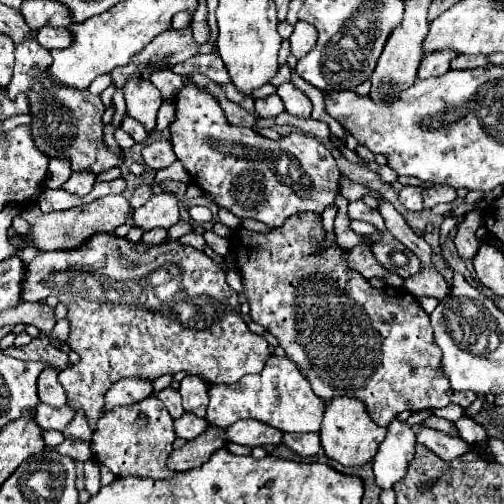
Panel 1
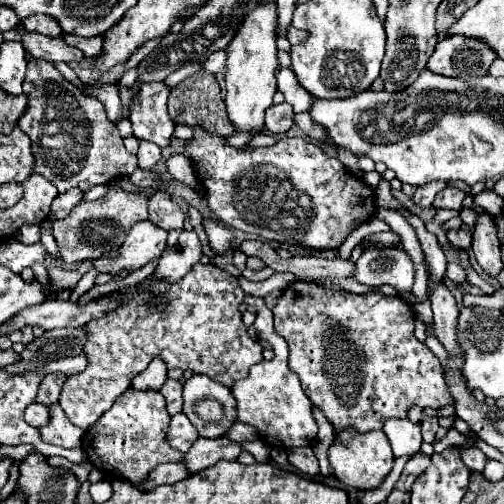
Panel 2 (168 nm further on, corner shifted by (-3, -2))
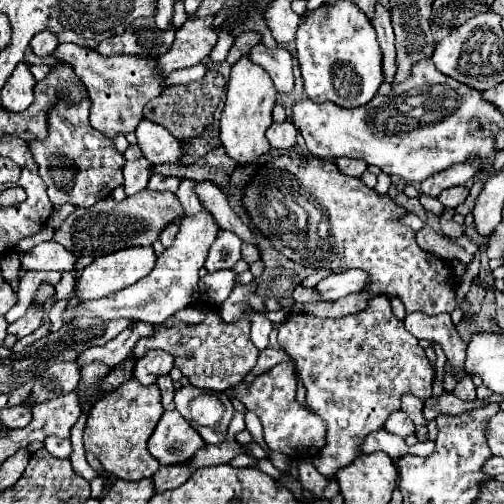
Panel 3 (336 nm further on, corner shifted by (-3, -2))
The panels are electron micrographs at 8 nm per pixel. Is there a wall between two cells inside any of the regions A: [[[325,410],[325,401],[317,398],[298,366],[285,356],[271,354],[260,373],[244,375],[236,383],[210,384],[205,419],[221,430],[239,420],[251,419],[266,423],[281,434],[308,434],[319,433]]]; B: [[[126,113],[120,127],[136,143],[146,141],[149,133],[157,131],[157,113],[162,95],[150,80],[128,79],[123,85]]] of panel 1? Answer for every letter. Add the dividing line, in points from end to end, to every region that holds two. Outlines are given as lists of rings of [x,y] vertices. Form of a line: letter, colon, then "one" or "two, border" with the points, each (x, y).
A: one
B: two, border (127, 113), (138, 122), (148, 133)

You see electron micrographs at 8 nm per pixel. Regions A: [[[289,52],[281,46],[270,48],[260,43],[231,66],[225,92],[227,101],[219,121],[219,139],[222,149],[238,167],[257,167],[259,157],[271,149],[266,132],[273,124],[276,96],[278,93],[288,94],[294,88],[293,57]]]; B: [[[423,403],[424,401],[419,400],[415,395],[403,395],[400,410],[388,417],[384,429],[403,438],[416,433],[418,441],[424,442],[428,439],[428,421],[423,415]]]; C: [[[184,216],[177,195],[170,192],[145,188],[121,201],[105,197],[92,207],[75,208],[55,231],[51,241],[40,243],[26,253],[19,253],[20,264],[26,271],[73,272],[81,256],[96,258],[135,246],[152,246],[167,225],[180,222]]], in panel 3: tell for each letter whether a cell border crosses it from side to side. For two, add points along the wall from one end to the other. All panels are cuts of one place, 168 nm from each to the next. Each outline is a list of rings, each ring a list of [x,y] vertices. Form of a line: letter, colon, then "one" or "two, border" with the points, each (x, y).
A: two, border (248, 54), (248, 58), (267, 74), (278, 92)
B: two, border (400, 410), (408, 416), (416, 432)
C: two, border (50, 241), (60, 243), (78, 256)

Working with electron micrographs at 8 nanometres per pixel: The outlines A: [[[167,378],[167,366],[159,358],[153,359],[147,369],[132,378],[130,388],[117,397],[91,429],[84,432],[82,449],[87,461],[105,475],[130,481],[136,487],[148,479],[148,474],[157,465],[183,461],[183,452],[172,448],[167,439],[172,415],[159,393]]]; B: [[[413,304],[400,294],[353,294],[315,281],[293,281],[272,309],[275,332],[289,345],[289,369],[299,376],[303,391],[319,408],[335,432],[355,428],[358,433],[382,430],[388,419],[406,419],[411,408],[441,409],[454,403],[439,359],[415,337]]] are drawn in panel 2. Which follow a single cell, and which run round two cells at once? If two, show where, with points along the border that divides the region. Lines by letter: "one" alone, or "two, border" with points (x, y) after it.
A: two, border (130, 388), (144, 390), (158, 391)
B: one

